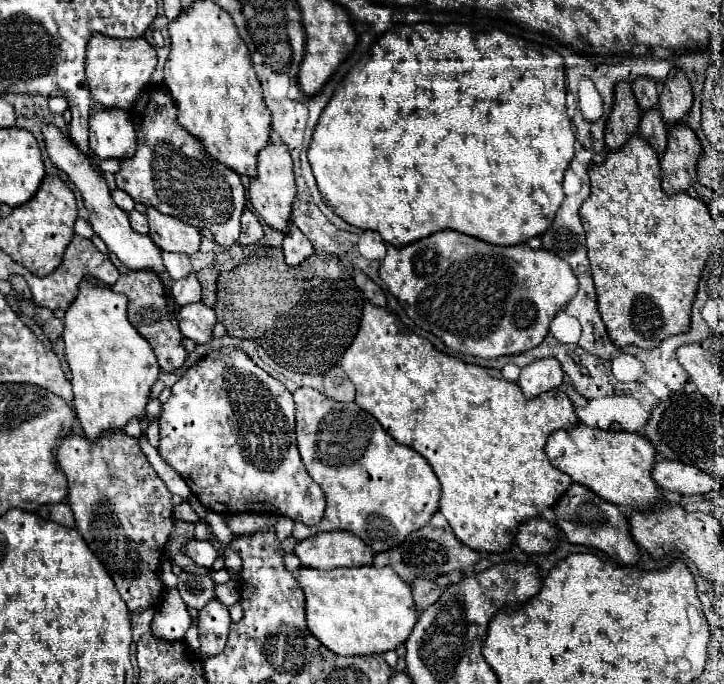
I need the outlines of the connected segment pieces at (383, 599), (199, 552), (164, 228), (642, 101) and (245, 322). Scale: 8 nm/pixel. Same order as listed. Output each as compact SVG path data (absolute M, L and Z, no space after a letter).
M298 567L298 583L306 595L306 621L310 633L338 655L374 655L396 649L408 639L418 619L410 585L388 567L338 567L318 571Z
M190 541L186 547L184 547L186 555L196 563L196 565L202 565L202 567L212 567L212 563L216 561L218 553L216 549L212 547L212 543L208 541Z
M148 207L146 217L150 223L150 237L162 251L178 251L186 255L198 251L202 235L194 225L168 217L152 207Z
M638 77L636 81L632 81L632 91L642 111L654 109L658 105L658 87L650 77Z
M256 247L254 253L246 257L238 267L234 267L232 271L222 271L218 275L218 291L216 291L218 301L214 305L214 311L218 321L226 327L230 335L242 339L254 339L266 349L266 353L272 357L268 365L274 369L270 376L294 393L300 387L294 381L286 379L282 373L278 373L276 363L290 371L322 375L324 371L328 371L332 365L338 363L340 355L344 353L344 349L350 345L350 341L358 331L364 295L356 285L352 285L352 277L348 277L348 273L350 269L332 253L320 253L320 255L314 253L312 257L308 257L308 261L304 261L304 265L292 269L292 265L284 261L280 247Z

